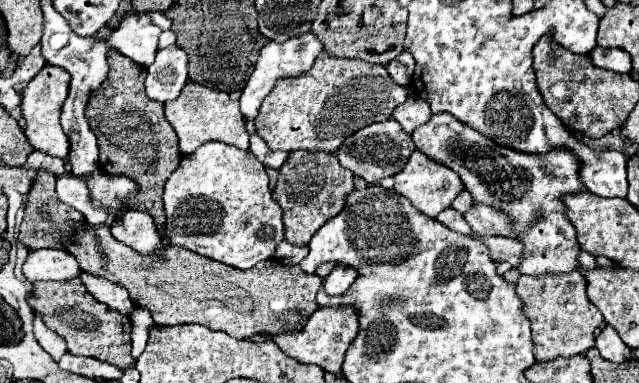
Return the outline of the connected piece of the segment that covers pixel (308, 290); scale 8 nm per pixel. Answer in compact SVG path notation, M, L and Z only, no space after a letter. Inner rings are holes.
M86 223L78 225L76 227L76 243L66 243L66 247L78 259L78 265L82 271L104 277L104 279L124 287L136 305L148 307L154 313L156 325L198 323L212 331L226 331L228 335L232 335L236 339L250 339L256 335L274 337L278 333L302 331L304 323L318 309L316 293L322 287L322 279L318 275L304 273L298 265L282 265L276 259L268 259L248 271L240 271L236 267L216 263L208 257L196 255L192 251L184 251L182 247L172 247L172 245L168 245L164 251L160 251L160 255L136 255L136 251L132 251L130 247L112 239L110 225L106 225L106 223L100 225L98 229L92 229ZM100 251L108 257L108 263L102 263Z

